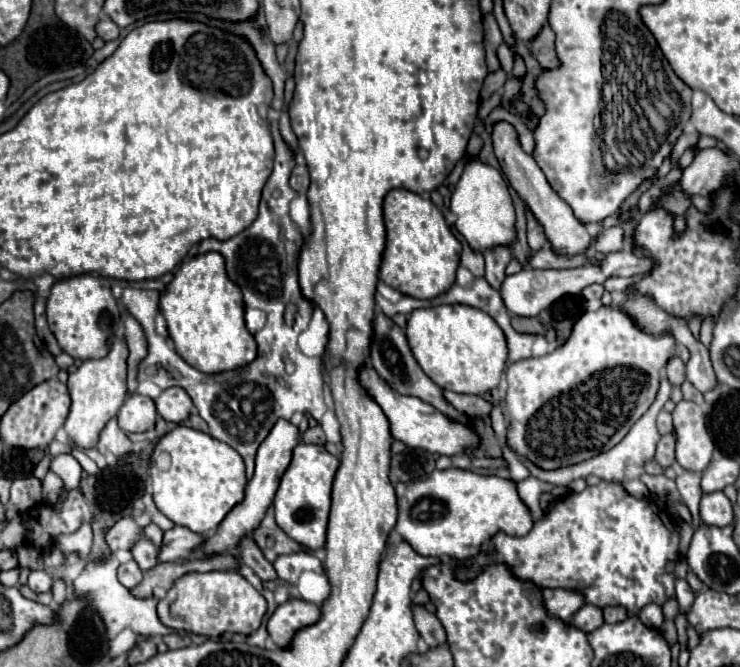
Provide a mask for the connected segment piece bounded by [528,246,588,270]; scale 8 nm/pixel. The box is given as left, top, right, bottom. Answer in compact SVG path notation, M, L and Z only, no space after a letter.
M544 246L536 254L532 254L528 266L530 268L540 268L540 270L544 270L544 268L576 268L576 266L586 264L586 260L588 260L586 254L572 256L572 258L568 258L568 256L556 256L550 250L550 246Z

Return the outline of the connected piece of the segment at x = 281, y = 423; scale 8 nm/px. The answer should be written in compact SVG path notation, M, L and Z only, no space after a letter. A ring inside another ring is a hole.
M278 420L274 424L274 428L270 430L270 434L266 436L266 440L260 444L258 454L256 454L256 472L254 478L248 482L246 486L246 496L240 504L236 504L230 514L222 520L222 524L218 526L218 530L206 538L206 542L202 544L202 552L204 554L222 554L226 550L232 550L238 546L240 538L244 538L246 534L250 534L252 530L258 528L260 520L266 514L266 508L272 504L278 482L282 480L282 474L286 472L286 468L290 466L290 458L292 458L292 450L294 446L300 442L300 430L298 426L294 426L290 420Z

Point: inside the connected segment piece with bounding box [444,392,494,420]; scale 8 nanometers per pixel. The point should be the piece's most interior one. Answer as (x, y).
(475, 406)

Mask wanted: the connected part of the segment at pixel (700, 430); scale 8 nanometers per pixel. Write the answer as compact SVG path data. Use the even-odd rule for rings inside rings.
M678 402L674 412L674 434L676 434L676 462L692 472L702 472L714 451L714 441L704 422L700 406L694 402Z

